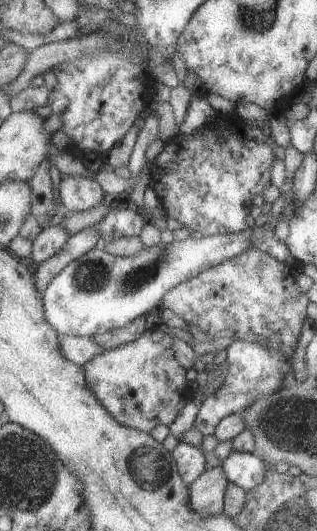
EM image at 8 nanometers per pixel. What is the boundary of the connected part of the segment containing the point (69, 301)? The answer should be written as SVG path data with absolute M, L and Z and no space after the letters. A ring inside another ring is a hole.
M241 231L237 234L211 235L200 238L188 235L181 241L170 243L158 242L151 247L143 247L133 257L113 256L105 253L100 246L87 251L78 259L67 263L45 287L41 296L43 313L47 324L57 333L67 336L93 337L113 329L124 327L129 321L139 315L147 315L160 307L163 295L173 289L181 281L189 281L203 269L209 269L222 263L225 259L231 259L243 251L251 248L251 231Z

